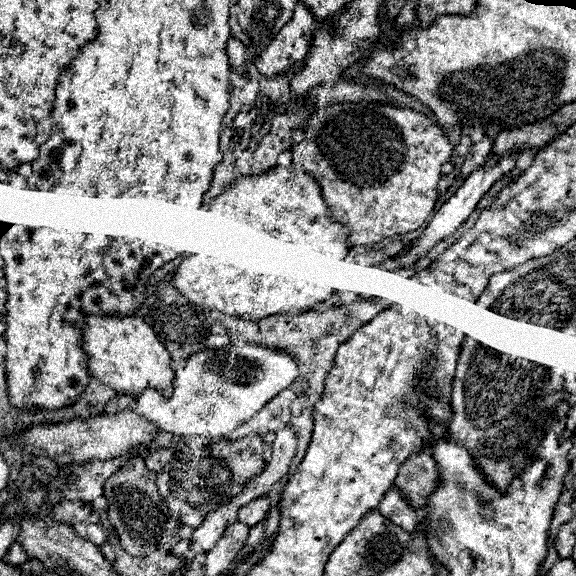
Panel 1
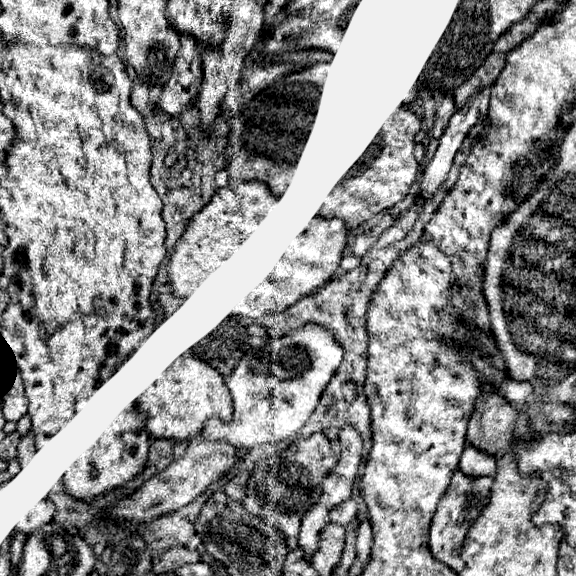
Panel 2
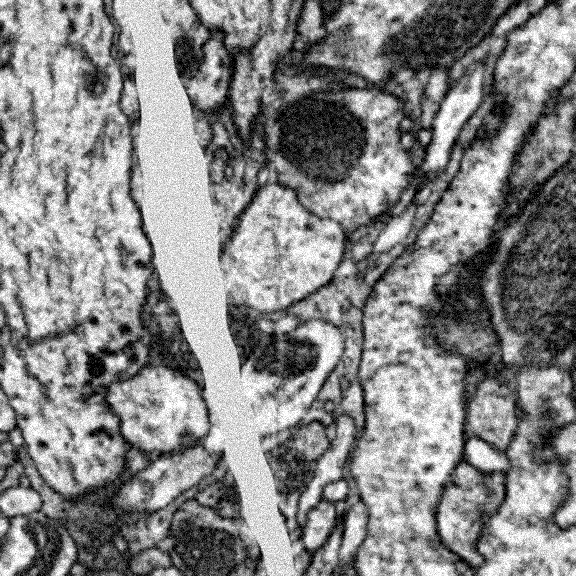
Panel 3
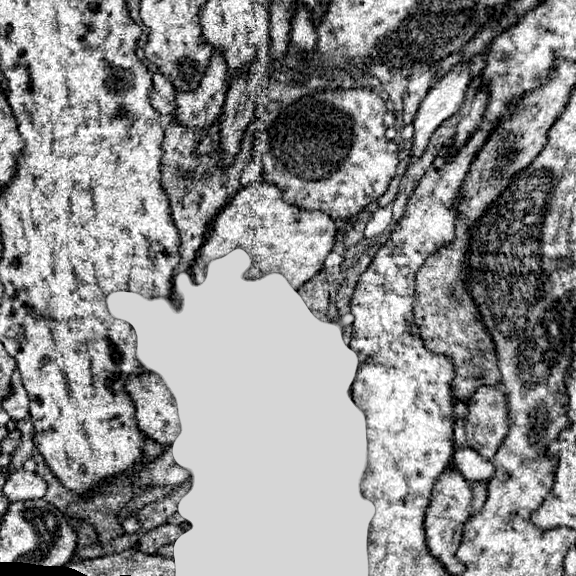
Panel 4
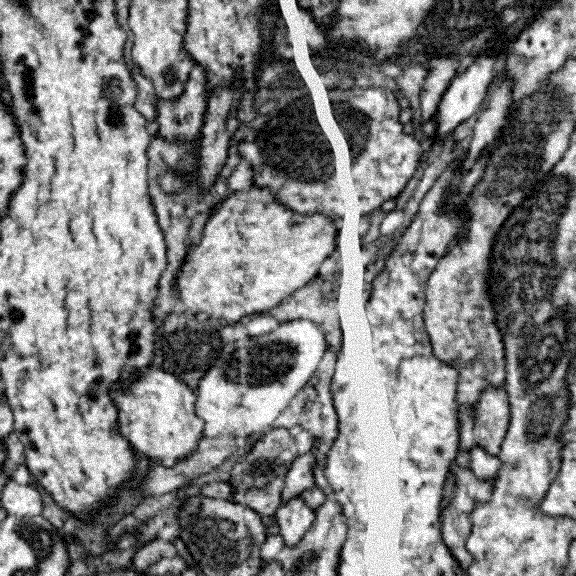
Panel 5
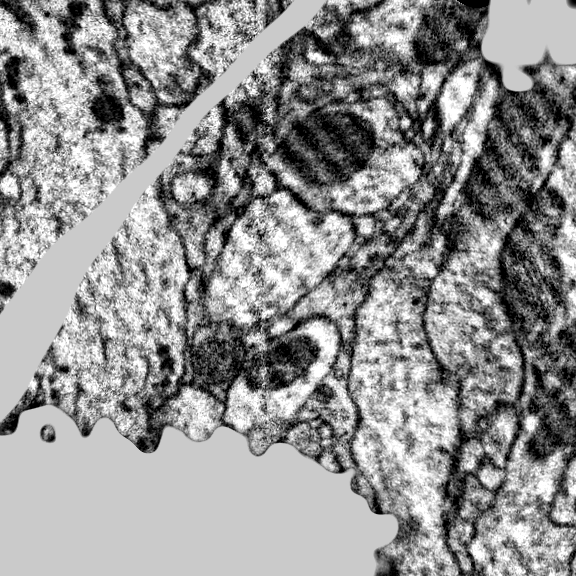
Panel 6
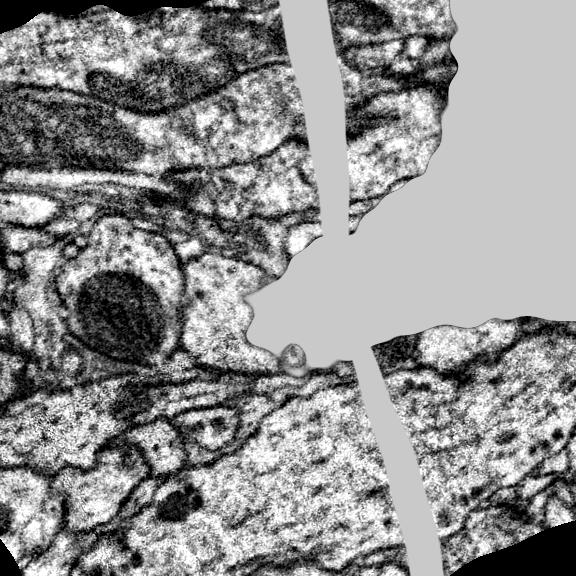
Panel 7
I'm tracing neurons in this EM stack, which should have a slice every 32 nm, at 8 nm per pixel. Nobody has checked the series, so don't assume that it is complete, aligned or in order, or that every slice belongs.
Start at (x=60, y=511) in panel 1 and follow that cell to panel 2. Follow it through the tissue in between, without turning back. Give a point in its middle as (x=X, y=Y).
(x=174, y=559)

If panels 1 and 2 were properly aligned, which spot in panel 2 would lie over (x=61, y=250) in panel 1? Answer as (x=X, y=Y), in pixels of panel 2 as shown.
(x=62, y=317)

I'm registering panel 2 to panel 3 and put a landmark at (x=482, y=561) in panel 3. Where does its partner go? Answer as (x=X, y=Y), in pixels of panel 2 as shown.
(x=463, y=567)

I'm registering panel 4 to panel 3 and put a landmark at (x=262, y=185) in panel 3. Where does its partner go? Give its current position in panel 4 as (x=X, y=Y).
(x=242, y=186)

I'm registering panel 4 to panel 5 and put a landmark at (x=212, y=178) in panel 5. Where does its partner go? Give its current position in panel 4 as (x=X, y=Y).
(x=227, y=171)

